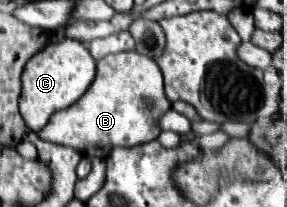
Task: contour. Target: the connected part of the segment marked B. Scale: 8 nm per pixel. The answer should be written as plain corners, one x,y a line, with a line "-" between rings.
134,50
118,52
98,60
96,78
88,92
70,108
54,112
48,124
36,134
42,140
72,146
84,156
108,158
110,150
116,146
136,146
156,140
160,134
156,122
166,108
170,108
170,102
164,94
158,64

